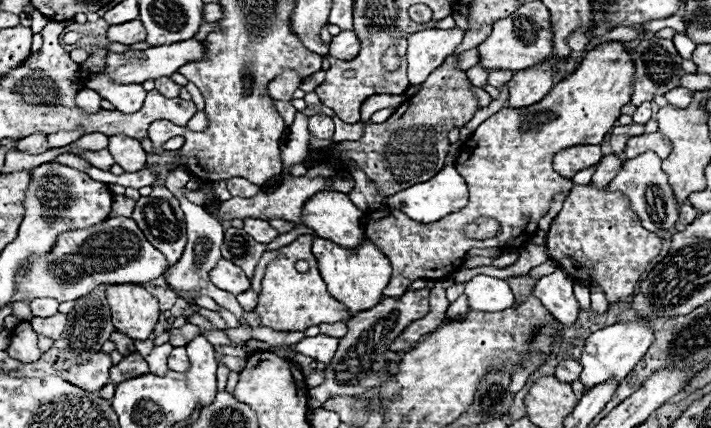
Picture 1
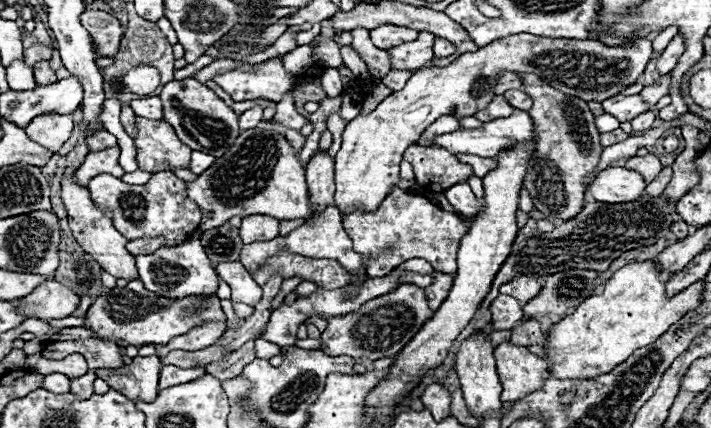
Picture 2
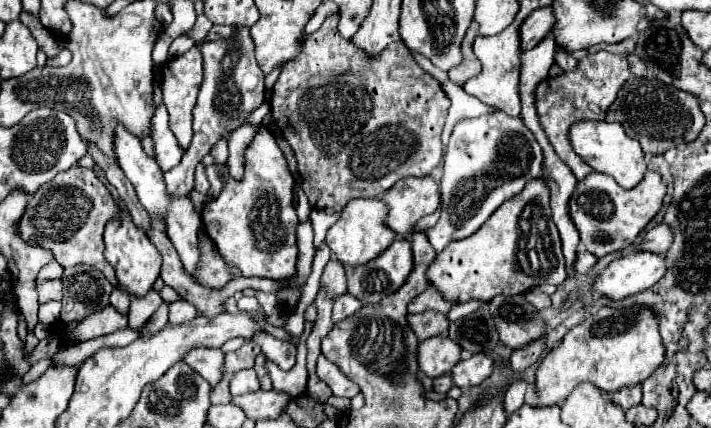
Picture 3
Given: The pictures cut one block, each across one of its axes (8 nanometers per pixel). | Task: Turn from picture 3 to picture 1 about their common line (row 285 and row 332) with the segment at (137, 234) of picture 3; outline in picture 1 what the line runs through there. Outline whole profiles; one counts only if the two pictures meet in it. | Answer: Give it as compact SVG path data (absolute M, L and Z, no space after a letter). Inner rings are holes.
M118 284L106 290L112 322L132 340L148 340L160 320L158 300L138 284Z

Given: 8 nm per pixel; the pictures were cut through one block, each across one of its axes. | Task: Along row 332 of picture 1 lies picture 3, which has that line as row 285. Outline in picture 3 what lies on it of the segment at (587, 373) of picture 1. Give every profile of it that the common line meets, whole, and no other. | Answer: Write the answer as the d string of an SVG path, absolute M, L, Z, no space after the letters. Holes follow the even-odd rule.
M630 252L612 260L594 280L592 292L610 300L624 300L652 288L666 272L664 256L650 252Z

